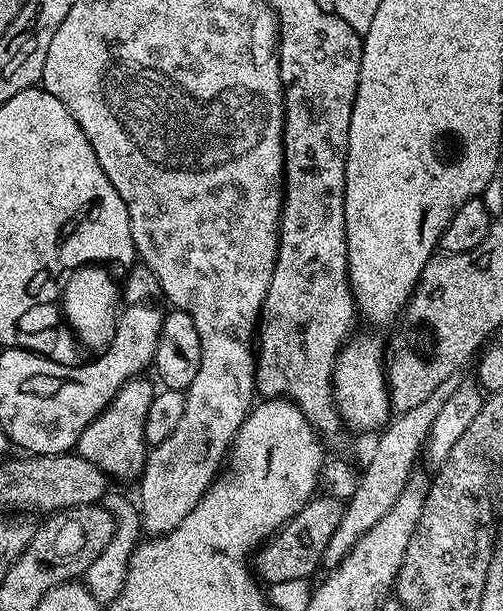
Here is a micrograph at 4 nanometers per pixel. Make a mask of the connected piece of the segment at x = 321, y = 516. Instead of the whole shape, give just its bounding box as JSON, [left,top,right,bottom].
[254,494,344,585]

